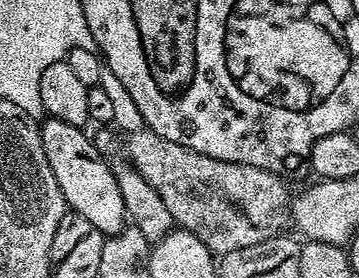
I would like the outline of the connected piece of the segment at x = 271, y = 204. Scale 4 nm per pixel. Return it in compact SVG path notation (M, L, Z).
M148 128L130 133L127 140L129 143L126 144L124 153L127 155L128 165L137 171L140 178L147 180L147 184L151 184L155 192L159 192L163 204L167 204L167 209L171 211L174 223L203 240L203 244L215 256L235 252L235 248L259 244L270 233L269 225L272 224L273 217L284 206L286 209L290 201L291 193L285 187L282 175L272 170L260 170L254 166L244 166L241 162L215 160L211 156L191 152L189 148L183 148L179 144L171 144L171 140L163 140L163 136Z

